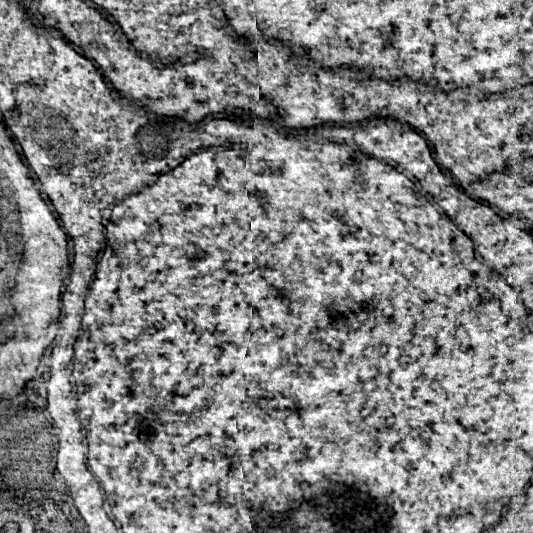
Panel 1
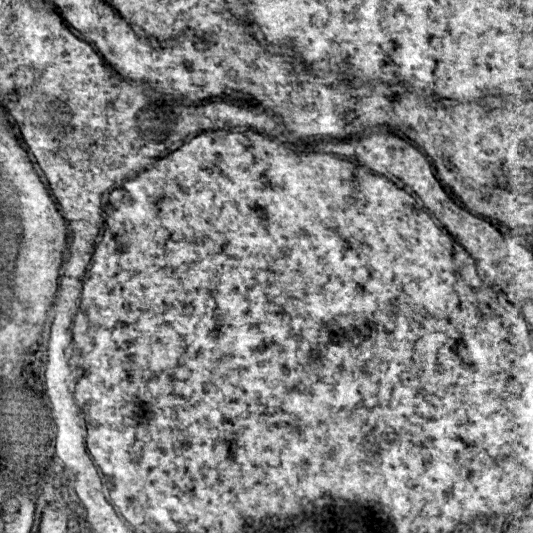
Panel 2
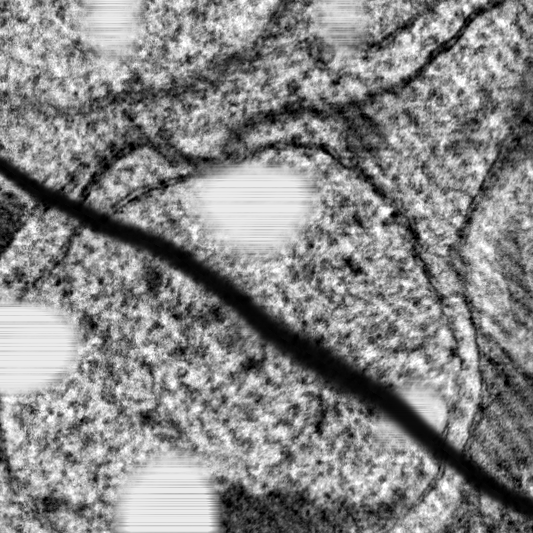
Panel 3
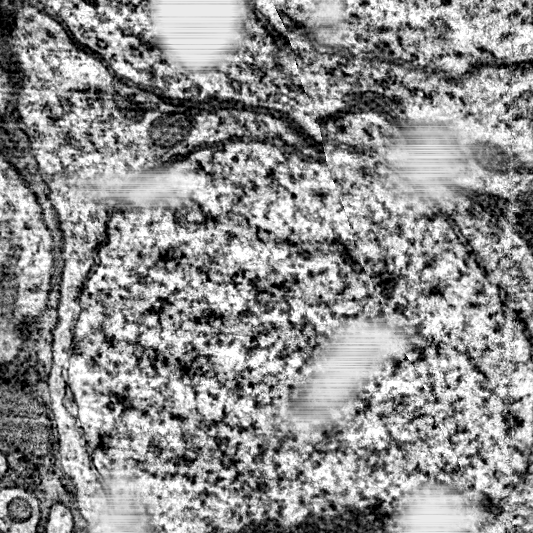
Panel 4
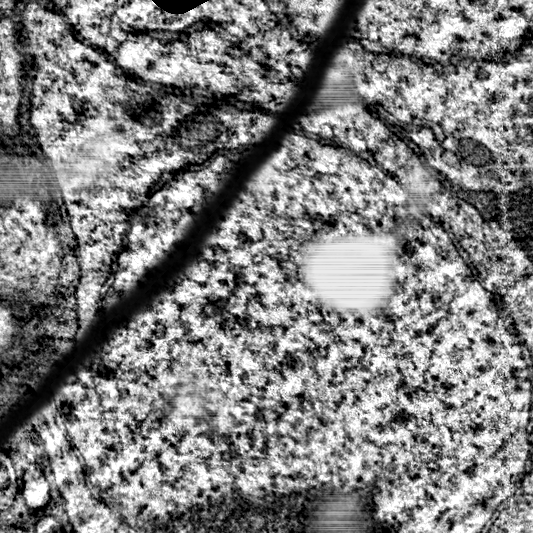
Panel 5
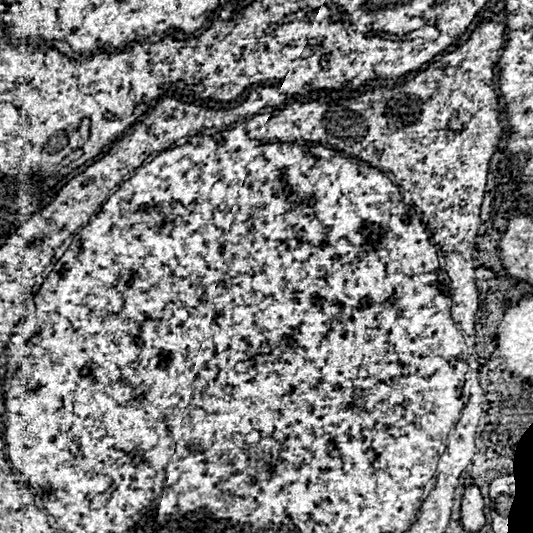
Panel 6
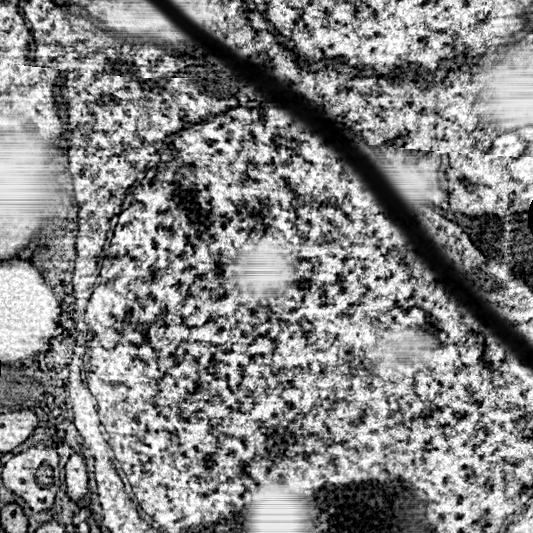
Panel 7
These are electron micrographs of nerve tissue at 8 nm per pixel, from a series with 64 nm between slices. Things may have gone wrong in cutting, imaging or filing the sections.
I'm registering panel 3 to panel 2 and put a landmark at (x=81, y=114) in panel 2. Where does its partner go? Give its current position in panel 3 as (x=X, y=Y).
(x=440, y=133)

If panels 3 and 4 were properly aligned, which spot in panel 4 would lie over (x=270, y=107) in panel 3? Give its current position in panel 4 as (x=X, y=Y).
(x=257, y=104)

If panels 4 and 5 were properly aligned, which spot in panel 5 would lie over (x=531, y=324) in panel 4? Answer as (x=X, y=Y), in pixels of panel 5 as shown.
(x=528, y=331)

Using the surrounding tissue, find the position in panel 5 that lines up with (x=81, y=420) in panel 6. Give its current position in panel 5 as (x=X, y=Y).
(x=449, y=430)

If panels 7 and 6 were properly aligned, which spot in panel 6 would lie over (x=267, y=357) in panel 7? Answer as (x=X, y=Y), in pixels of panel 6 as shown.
(x=285, y=385)

